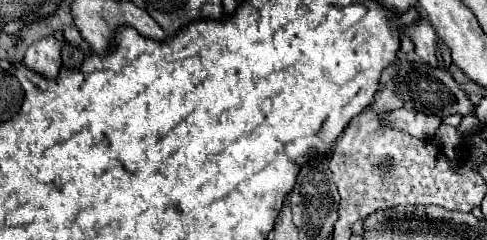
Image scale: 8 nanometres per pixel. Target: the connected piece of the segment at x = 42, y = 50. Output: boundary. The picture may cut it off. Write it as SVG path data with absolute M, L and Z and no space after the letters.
M45 36L31 44L23 58L25 66L37 70L47 78L55 78L61 68L61 42L53 36Z

